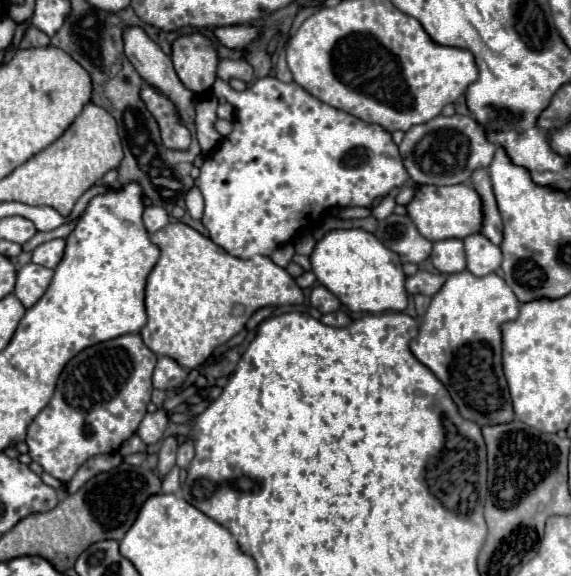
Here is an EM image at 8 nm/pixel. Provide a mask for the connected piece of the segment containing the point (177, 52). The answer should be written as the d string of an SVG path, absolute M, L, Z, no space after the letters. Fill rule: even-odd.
M202 34L180 36L172 44L172 62L178 78L198 96L206 96L216 80L218 52Z

